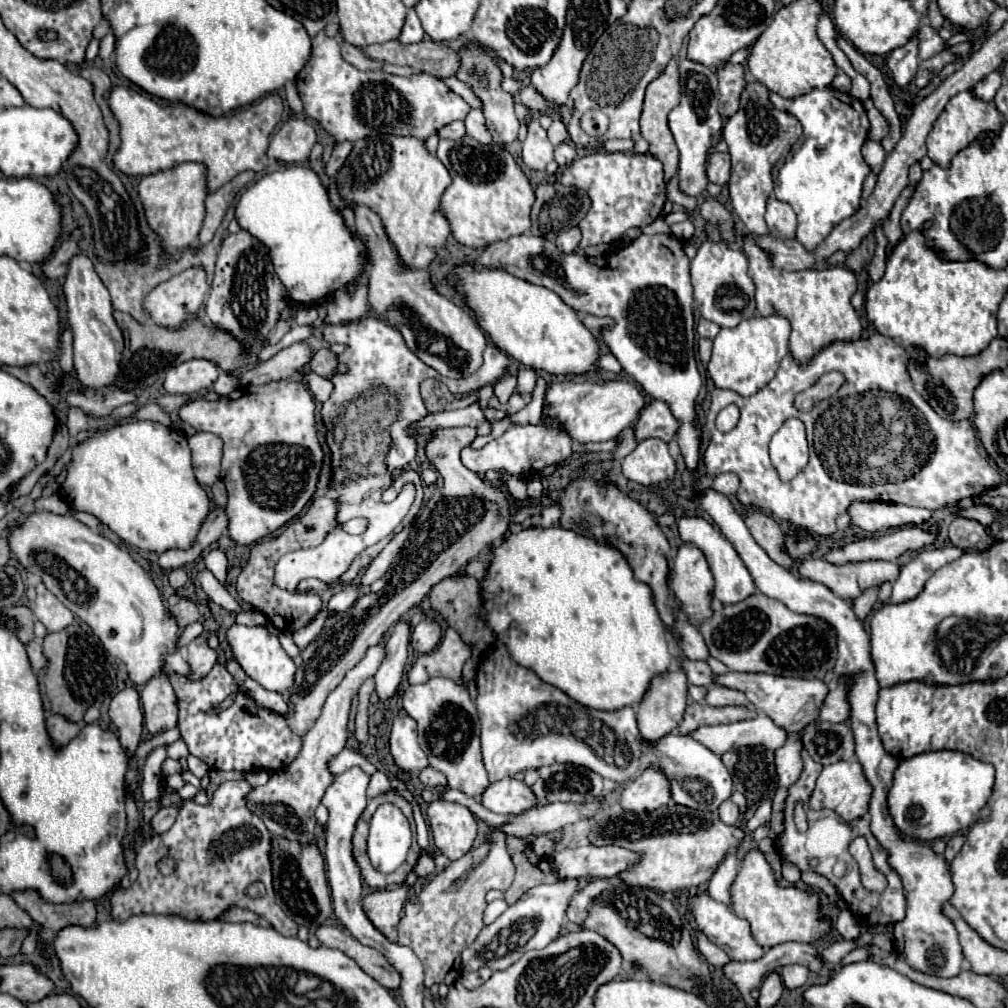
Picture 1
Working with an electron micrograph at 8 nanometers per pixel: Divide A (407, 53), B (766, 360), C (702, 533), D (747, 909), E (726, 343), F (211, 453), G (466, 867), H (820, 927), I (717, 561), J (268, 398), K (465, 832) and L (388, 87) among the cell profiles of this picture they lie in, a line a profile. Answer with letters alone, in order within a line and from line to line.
A
B E
C I
D H
F
G
J
K
L

